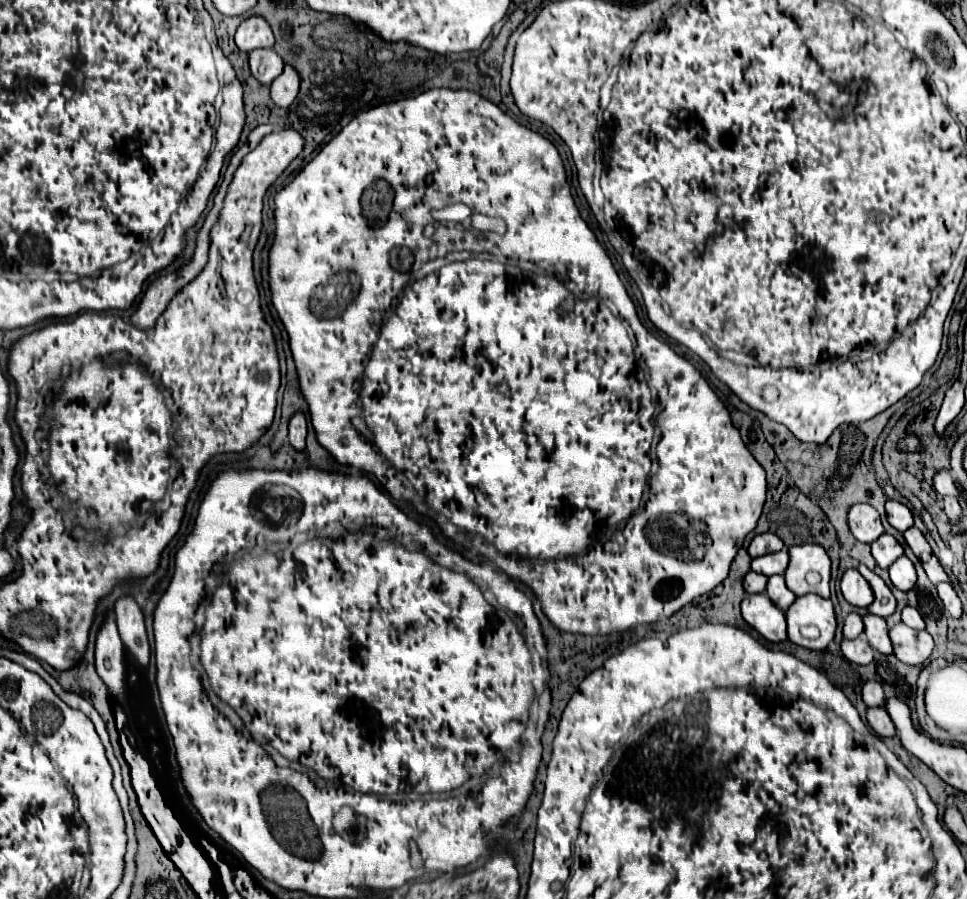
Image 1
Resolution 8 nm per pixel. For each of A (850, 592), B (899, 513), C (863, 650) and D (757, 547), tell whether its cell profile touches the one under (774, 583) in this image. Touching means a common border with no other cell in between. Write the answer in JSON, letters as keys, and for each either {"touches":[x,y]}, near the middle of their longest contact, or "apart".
{"A":"apart","B":"apart","C":"apart","D":"apart"}

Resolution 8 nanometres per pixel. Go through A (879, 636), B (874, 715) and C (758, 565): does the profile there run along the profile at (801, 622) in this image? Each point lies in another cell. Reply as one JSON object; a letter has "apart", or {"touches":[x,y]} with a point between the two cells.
{"A":"apart","B":"apart","C":"apart"}

